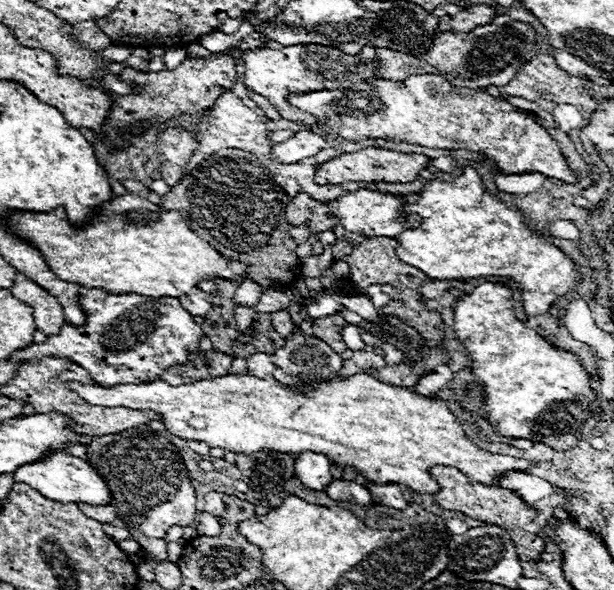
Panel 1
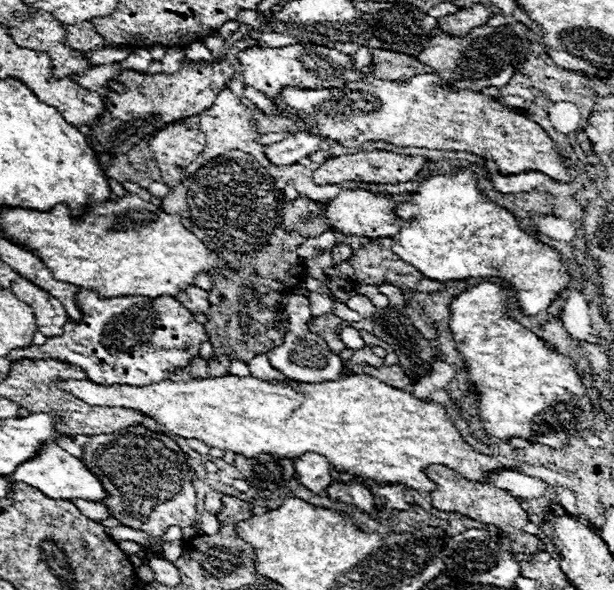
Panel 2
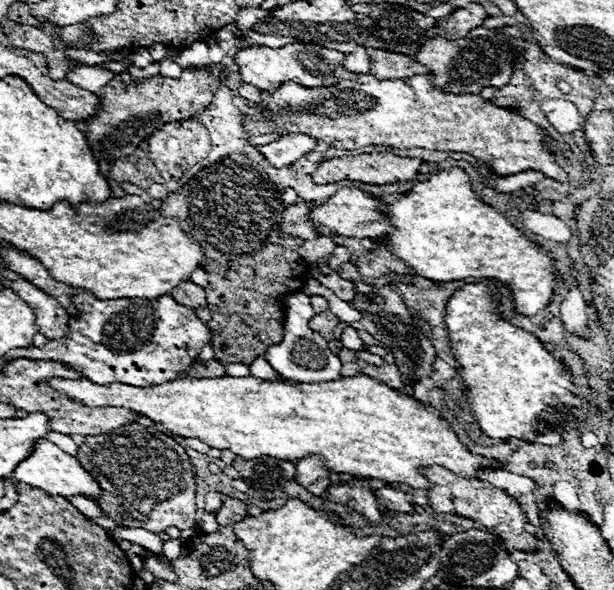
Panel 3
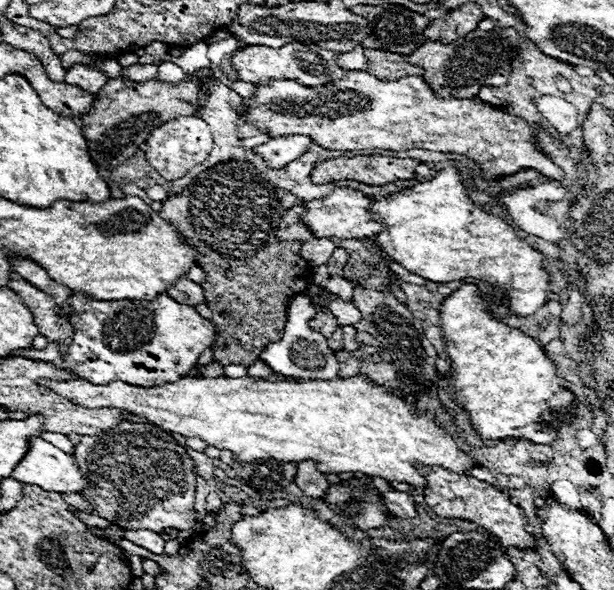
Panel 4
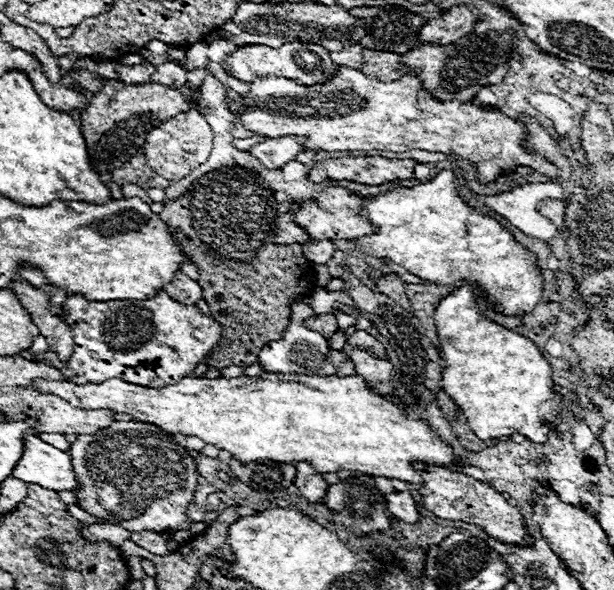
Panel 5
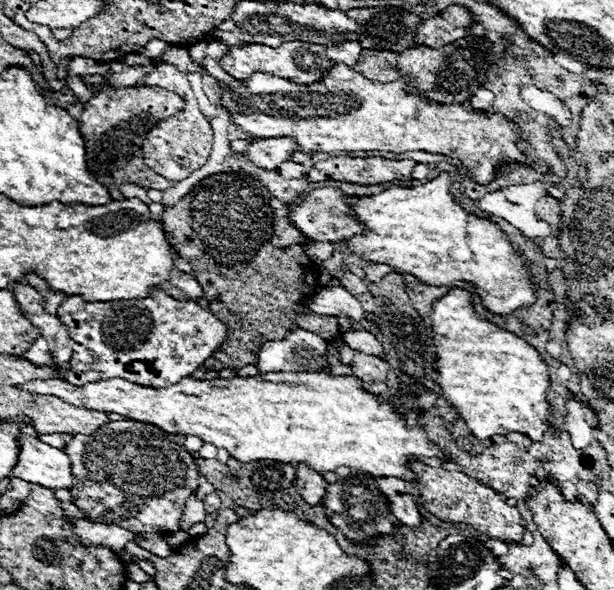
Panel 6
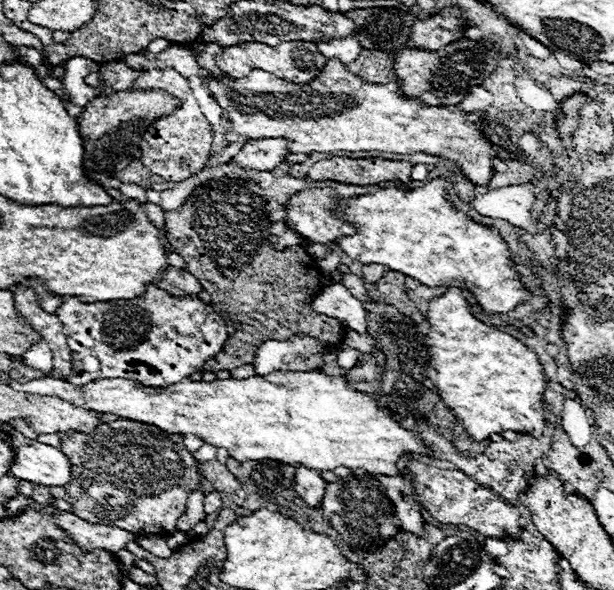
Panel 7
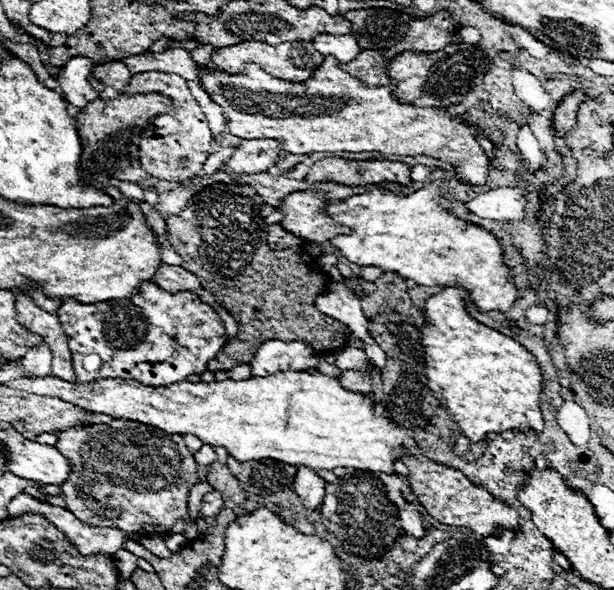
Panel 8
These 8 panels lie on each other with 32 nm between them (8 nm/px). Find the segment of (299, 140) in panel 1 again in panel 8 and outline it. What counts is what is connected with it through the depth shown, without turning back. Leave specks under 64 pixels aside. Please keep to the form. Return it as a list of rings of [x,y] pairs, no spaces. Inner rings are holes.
[[[242,140],[234,156],[224,162],[224,168],[228,168],[230,172],[264,172],[276,166],[280,156],[282,156],[282,150],[278,150],[278,142]]]

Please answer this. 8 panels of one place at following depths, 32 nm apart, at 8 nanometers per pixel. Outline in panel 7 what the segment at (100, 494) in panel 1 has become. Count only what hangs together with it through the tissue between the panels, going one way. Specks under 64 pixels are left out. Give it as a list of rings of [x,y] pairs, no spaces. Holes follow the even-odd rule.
[[[20,432],[12,434],[16,458],[10,474],[40,486],[66,486],[70,484],[70,460],[58,448],[26,438]]]

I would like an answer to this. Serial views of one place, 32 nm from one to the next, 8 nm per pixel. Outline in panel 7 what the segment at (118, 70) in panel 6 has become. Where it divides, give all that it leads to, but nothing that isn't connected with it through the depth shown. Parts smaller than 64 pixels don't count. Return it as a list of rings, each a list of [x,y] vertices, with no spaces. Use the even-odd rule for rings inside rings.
[[[106,62],[100,76],[104,80],[104,92],[116,92],[132,86],[136,82],[136,76],[146,70],[132,70],[124,62]]]

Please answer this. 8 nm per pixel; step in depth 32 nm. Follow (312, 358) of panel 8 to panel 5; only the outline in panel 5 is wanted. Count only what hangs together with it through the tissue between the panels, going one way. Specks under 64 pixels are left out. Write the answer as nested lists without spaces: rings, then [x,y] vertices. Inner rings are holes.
[[[296,298],[292,304],[292,314],[290,314],[290,324],[286,328],[286,334],[282,340],[278,342],[270,342],[266,344],[260,354],[258,354],[258,362],[268,370],[268,372],[282,372],[282,374],[322,374],[322,376],[334,376],[336,368],[330,356],[330,348],[324,336],[320,336],[314,330],[308,330],[304,326],[304,322],[314,316],[312,306],[308,304],[308,298]]]

